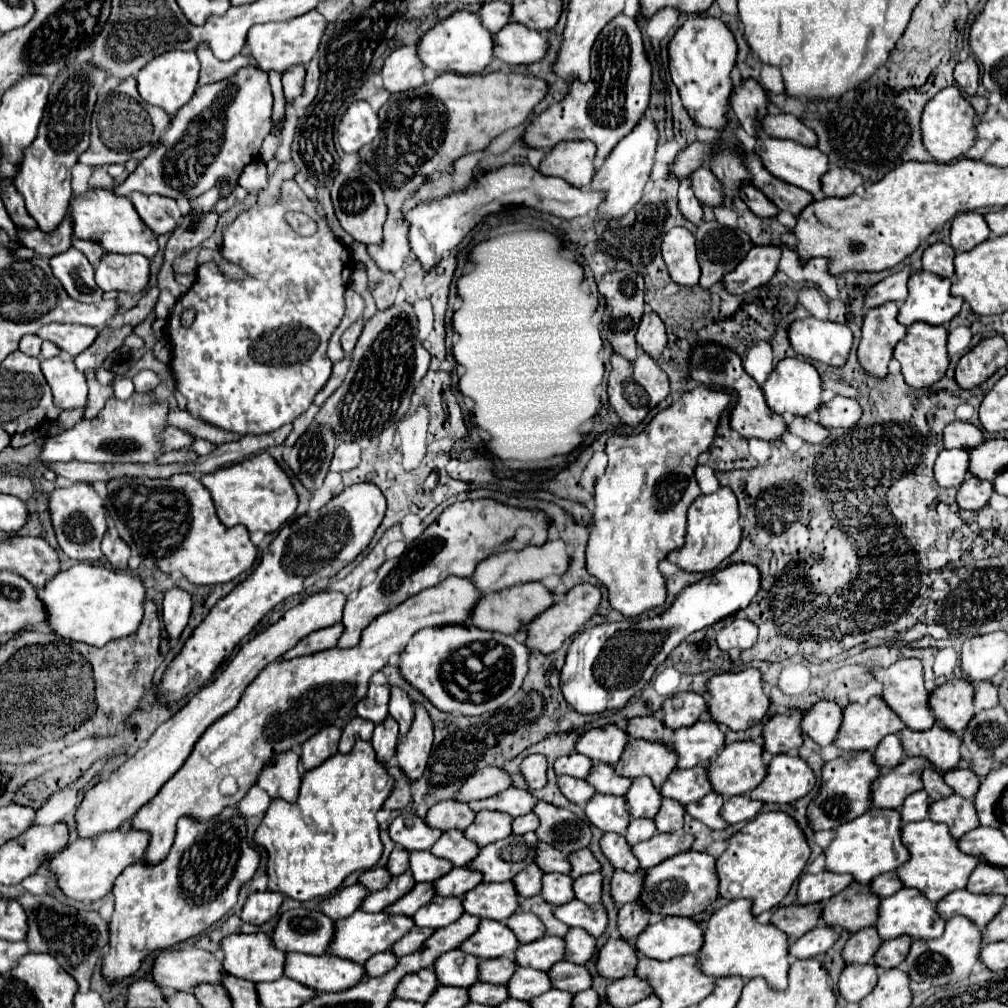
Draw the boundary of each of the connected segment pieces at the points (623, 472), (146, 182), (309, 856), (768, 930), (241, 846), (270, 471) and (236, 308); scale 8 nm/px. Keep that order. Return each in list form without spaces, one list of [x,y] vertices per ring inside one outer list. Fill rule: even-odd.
[[[698,386],[684,392],[666,410],[660,410],[642,432],[634,434],[612,434],[606,442],[608,466],[606,472],[596,480],[594,492],[594,530],[588,536],[586,546],[586,568],[602,584],[608,586],[610,604],[624,616],[640,616],[648,608],[660,606],[666,600],[666,582],[658,570],[658,562],[666,558],[672,548],[680,548],[686,538],[686,510],[702,492],[694,480],[694,468],[698,456],[706,452],[714,440],[718,422],[732,396],[726,390],[712,390]]]
[[[244,66],[220,82],[200,86],[192,100],[178,110],[154,152],[138,164],[124,184],[114,188],[114,194],[130,196],[130,192],[142,192],[196,198],[218,180],[230,180],[232,192],[242,168],[258,158],[262,140],[270,132],[270,116],[272,92],[268,74],[254,66]]]
[[[356,742],[348,754],[336,754],[320,766],[306,770],[302,774],[302,786],[296,802],[286,802],[282,798],[272,800],[266,816],[254,832],[254,842],[268,852],[270,890],[306,902],[334,892],[350,872],[370,870],[382,854],[376,812],[382,808],[392,788],[394,778],[388,776],[384,764],[378,764],[370,742]]]
[[[732,900],[716,910],[704,928],[704,944],[698,952],[700,970],[706,976],[740,976],[742,980],[764,978],[772,990],[786,990],[788,986],[788,938],[772,924],[758,924],[750,912],[750,900]]]
[[[238,806],[224,808],[222,812],[226,812],[226,816],[218,814],[214,816],[214,820],[206,822],[182,816],[178,820],[174,846],[162,862],[148,864],[144,862],[144,858],[140,858],[120,872],[112,890],[114,914],[110,918],[110,952],[102,964],[102,972],[108,980],[120,980],[134,974],[146,956],[198,936],[200,932],[214,926],[220,918],[224,918],[236,904],[240,888],[254,876],[260,864],[260,852],[248,844],[246,820],[240,814]]]
[[[268,452],[254,454],[244,462],[226,468],[218,468],[216,472],[206,474],[202,478],[202,484],[210,490],[218,518],[226,528],[242,524],[250,532],[262,530],[270,534],[282,528],[298,506],[298,494],[290,482],[290,476]]]
[[[284,180],[282,186],[280,186],[280,198],[274,202],[274,204],[266,204],[266,206],[260,206],[258,202],[238,214],[238,218],[228,224],[224,228],[224,242],[222,242],[222,248],[220,248],[220,254],[222,258],[242,266],[250,278],[246,280],[228,280],[220,274],[218,270],[218,264],[216,262],[206,262],[206,264],[200,264],[198,270],[196,270],[196,282],[194,286],[182,296],[178,298],[170,318],[168,318],[168,338],[170,338],[170,346],[172,346],[172,362],[170,362],[170,368],[172,368],[172,376],[176,380],[176,388],[178,392],[188,400],[188,412],[194,416],[194,418],[200,418],[204,422],[208,422],[210,426],[216,426],[216,428],[226,428],[226,432],[238,432],[238,434],[264,434],[264,432],[274,432],[278,430],[282,424],[290,424],[294,422],[294,418],[298,418],[302,412],[308,410],[308,406],[312,404],[312,398],[316,396],[316,392],[328,382],[330,378],[330,372],[332,372],[332,362],[328,360],[326,356],[326,346],[328,346],[328,338],[332,336],[334,328],[340,324],[342,316],[344,316],[344,290],[348,288],[348,282],[350,282],[350,276],[354,272],[354,260],[348,252],[346,246],[342,246],[342,242],[332,234],[332,230],[328,228],[326,224],[326,218],[322,218],[320,214],[316,214],[316,200],[308,198],[300,186],[294,182],[294,180]],[[288,210],[294,210],[294,212],[304,212],[308,214],[312,220],[316,220],[318,224],[318,230],[314,236],[298,236],[290,224],[286,222],[284,218],[284,212]],[[192,308],[194,310],[194,322],[190,326],[182,326],[180,322],[180,314],[184,310]]]

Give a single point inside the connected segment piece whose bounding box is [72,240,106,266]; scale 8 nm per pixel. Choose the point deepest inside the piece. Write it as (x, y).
(94, 252)

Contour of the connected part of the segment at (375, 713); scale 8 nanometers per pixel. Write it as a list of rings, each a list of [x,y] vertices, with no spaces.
[[[370,684],[366,696],[354,706],[354,710],[360,718],[366,718],[366,720],[372,720],[374,724],[378,724],[388,716],[388,700],[390,700],[388,686]]]

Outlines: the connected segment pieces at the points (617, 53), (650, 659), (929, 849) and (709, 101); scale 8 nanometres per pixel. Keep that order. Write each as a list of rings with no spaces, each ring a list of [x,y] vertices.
[[[618,14],[598,34],[592,48],[592,76],[588,82],[574,80],[568,94],[538,114],[532,124],[524,128],[520,140],[530,148],[550,150],[562,140],[592,140],[598,148],[596,162],[600,164],[610,150],[638,124],[648,108],[652,84],[652,66],[642,42],[636,18]]]
[[[730,564],[704,576],[700,582],[686,586],[676,596],[674,604],[660,616],[646,620],[626,618],[584,628],[572,640],[560,674],[560,688],[566,702],[580,714],[624,708],[624,704],[650,682],[658,664],[662,664],[686,636],[744,610],[756,596],[758,588],[758,568],[752,564]]]
[[[920,820],[920,822],[908,822],[902,826],[902,844],[908,848],[910,858],[902,868],[896,870],[898,878],[906,888],[920,890],[932,904],[942,900],[946,894],[966,888],[968,876],[978,866],[978,858],[968,856],[958,850],[954,838],[948,832],[946,824],[938,824],[932,820]]]
[[[716,18],[686,20],[668,46],[670,76],[676,84],[682,104],[696,126],[722,130],[726,128],[730,96],[734,92],[730,72],[736,64],[736,40],[732,32]]]

